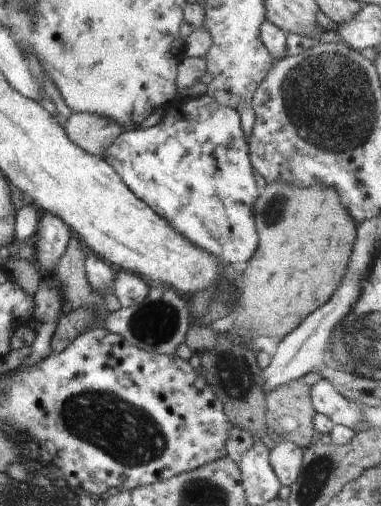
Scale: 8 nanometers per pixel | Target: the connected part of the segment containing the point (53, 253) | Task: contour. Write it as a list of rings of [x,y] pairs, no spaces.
[[[49,211],[41,212],[37,233],[33,235],[37,261],[45,271],[45,276],[51,276],[54,265],[63,257],[70,238],[71,231],[67,223],[63,223],[57,215]]]

